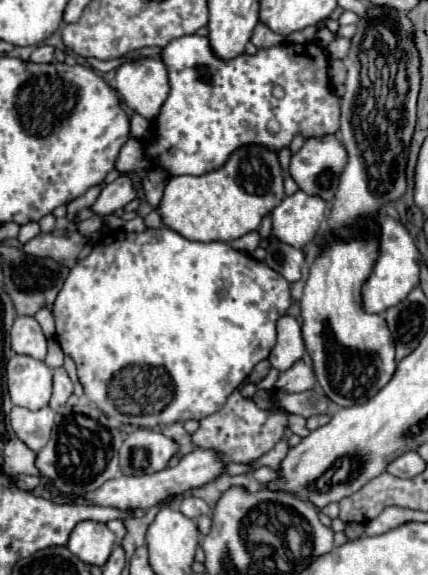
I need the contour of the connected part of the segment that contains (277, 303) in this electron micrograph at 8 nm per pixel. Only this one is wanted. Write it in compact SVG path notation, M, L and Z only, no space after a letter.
M158 227L158 229L146 229L142 233L110 233L102 237L94 247L92 253L78 261L72 269L68 279L64 281L64 287L60 289L52 313L56 319L56 339L66 355L70 355L78 367L78 379L84 387L84 393L88 399L108 417L114 417L116 421L132 427L156 427L156 425L172 425L172 423L184 423L188 419L204 419L212 413L216 413L228 399L232 391L236 391L242 381L252 373L256 363L262 359L268 359L272 347L276 345L276 323L282 315L288 313L292 303L290 295L290 283L276 271L272 271L264 261L258 261L256 257L236 251L228 243L222 241L210 241L210 243L198 243L182 237L170 227Z

